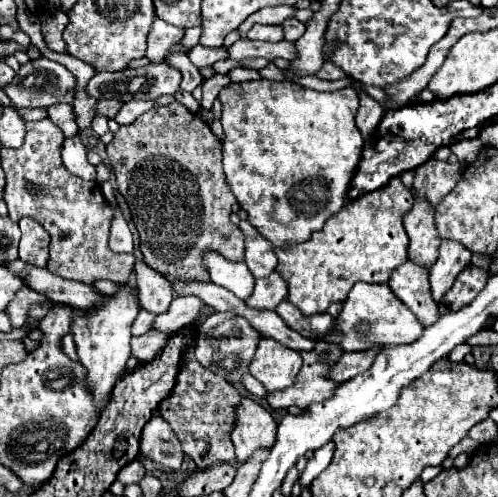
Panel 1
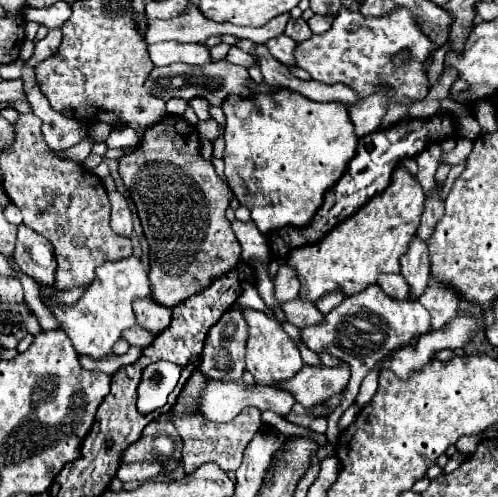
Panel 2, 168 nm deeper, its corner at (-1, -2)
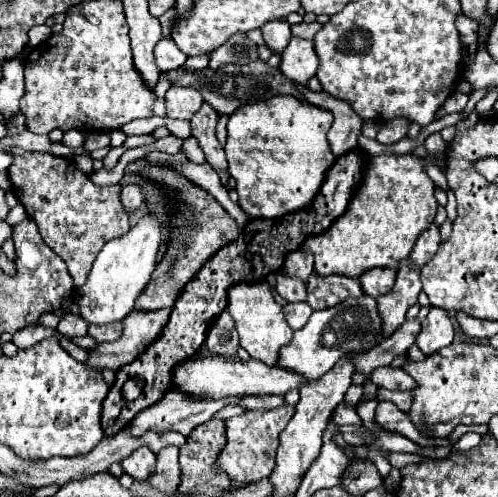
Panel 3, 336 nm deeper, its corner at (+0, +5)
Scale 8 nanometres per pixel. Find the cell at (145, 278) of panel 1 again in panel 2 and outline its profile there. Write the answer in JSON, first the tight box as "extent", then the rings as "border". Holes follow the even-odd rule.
{"extent":[134,296,170,334],"border":[[[150,296],[134,302],[134,316],[136,324],[152,334],[160,334],[170,324],[170,310],[162,308],[160,304],[154,304]]]}

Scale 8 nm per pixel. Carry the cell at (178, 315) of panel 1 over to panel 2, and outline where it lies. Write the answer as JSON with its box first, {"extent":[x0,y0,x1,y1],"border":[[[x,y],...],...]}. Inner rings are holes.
{"extent":[122,326,154,348],"border":[[[134,326],[134,328],[126,330],[126,332],[122,332],[122,338],[124,338],[130,346],[140,346],[140,348],[146,348],[146,346],[154,340],[154,334],[146,332],[146,330],[138,328],[138,326]]]}

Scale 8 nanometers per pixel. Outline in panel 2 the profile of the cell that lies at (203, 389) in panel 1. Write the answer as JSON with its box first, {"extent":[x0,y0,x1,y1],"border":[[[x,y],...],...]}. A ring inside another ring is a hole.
{"extent":[174,370,262,476],"border":[[[196,370],[190,376],[190,380],[186,382],[186,388],[182,390],[182,394],[176,402],[176,404],[182,404],[182,412],[186,412],[186,416],[180,416],[180,418],[174,416],[174,426],[178,428],[178,434],[184,440],[184,452],[182,452],[184,472],[188,476],[196,468],[200,468],[204,462],[216,462],[224,472],[236,472],[238,466],[242,464],[244,448],[254,438],[254,434],[262,428],[260,410],[246,408],[230,424],[206,424],[206,420],[202,420],[202,416],[194,416],[194,412],[190,412],[190,408],[194,408],[194,396],[198,396],[198,388],[202,388],[202,380],[206,380],[206,376]]]}

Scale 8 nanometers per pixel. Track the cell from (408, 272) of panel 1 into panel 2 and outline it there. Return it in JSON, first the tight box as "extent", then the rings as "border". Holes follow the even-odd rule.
{"extent":[378,274,408,300],"border":[[[383,274],[378,276],[378,286],[394,300],[406,300],[408,292],[406,292],[406,282],[402,280],[400,274]]]}

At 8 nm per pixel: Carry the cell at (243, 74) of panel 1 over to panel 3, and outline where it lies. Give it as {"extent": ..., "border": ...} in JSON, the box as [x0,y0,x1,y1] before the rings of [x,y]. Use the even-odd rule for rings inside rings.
{"extent":[261,19,291,55],"border":[[[275,19],[275,21],[265,23],[265,25],[261,27],[261,33],[263,33],[265,45],[267,45],[275,55],[281,55],[281,51],[287,47],[289,37],[291,37],[289,23],[287,23],[287,21],[281,21],[281,19]]]}

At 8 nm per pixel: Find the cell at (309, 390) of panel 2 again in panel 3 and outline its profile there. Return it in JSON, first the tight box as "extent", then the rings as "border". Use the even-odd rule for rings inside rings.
{"extent":[173,357,311,399],"border":[[[207,357],[207,359],[187,359],[173,371],[173,385],[185,393],[195,397],[211,397],[221,399],[229,395],[285,395],[291,389],[301,389],[303,385],[311,383],[309,379],[291,373],[291,369],[277,369],[265,365],[257,359],[241,361],[241,359],[225,359],[225,357]]]}

